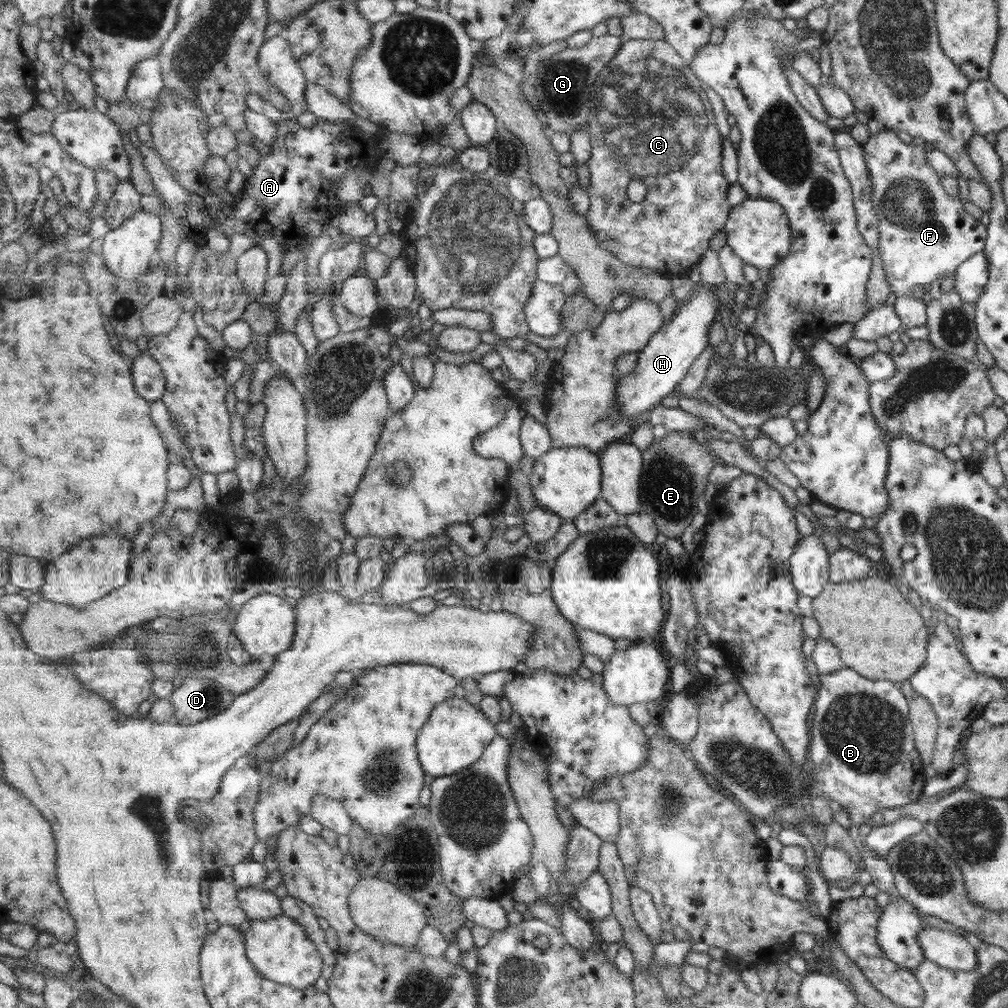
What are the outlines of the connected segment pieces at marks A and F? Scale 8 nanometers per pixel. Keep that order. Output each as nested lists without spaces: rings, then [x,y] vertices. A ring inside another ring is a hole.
[[[297,118],[284,120],[278,125],[278,135],[272,151],[260,158],[258,165],[254,167],[253,174],[247,177],[247,182],[240,194],[232,196],[227,220],[222,223],[221,233],[227,238],[235,234],[247,234],[255,242],[255,246],[261,247],[261,240],[265,238],[276,239],[287,251],[292,244],[304,241],[305,226],[311,221],[329,225],[331,213],[339,209],[341,205],[357,205],[364,197],[363,190],[369,184],[372,194],[381,200],[403,202],[409,205],[409,209],[417,203],[418,186],[421,184],[421,170],[423,165],[405,166],[395,162],[391,157],[383,155],[380,148],[380,134],[371,136],[356,127],[352,121],[340,121],[334,123],[317,118],[312,127],[303,128]]]
[[[883,128],[877,134],[869,135],[860,145],[863,149],[864,164],[871,179],[871,205],[877,217],[876,229],[879,233],[880,264],[884,272],[884,281],[888,284],[891,294],[895,297],[911,294],[913,286],[927,286],[951,272],[973,254],[983,250],[987,230],[980,220],[967,215],[962,209],[962,203],[942,190],[938,176],[931,170],[925,158],[923,147],[913,146],[901,141],[896,131]]]

